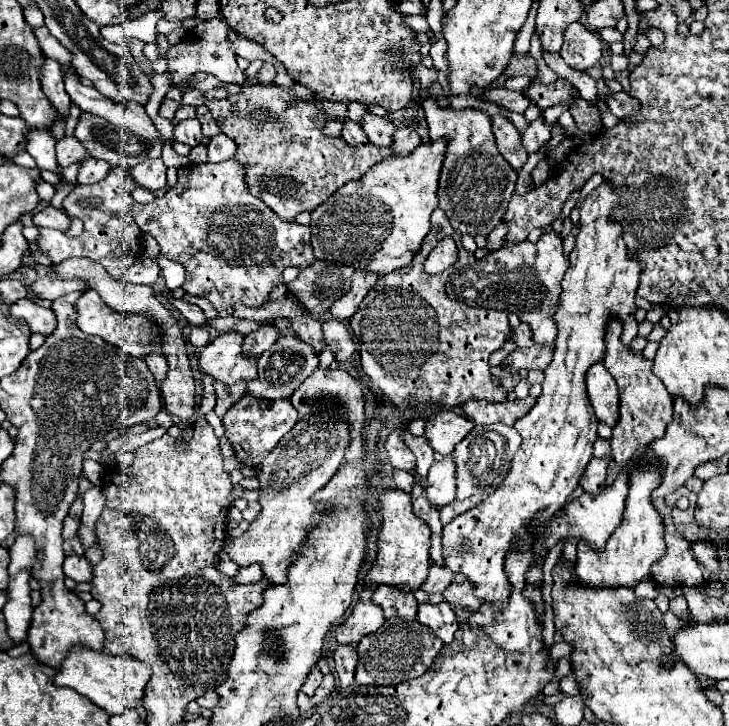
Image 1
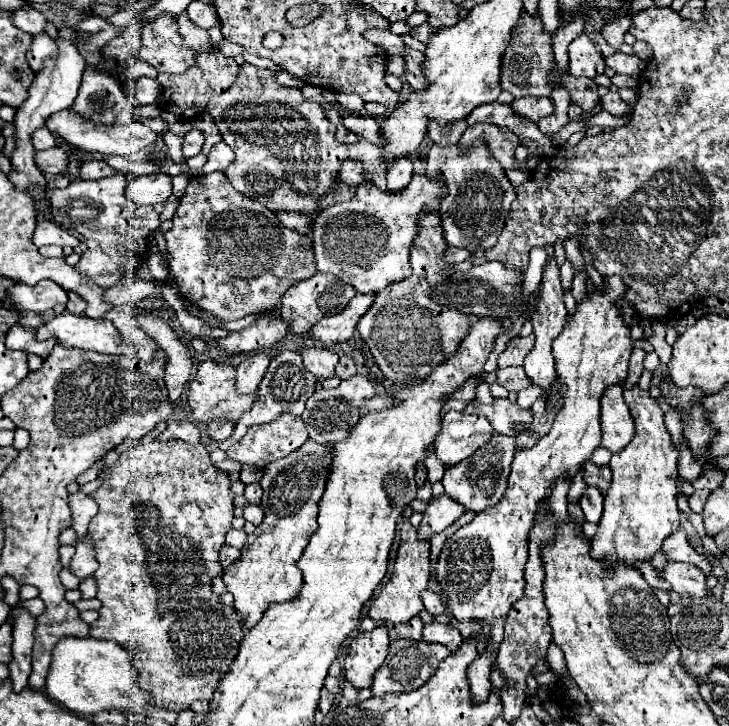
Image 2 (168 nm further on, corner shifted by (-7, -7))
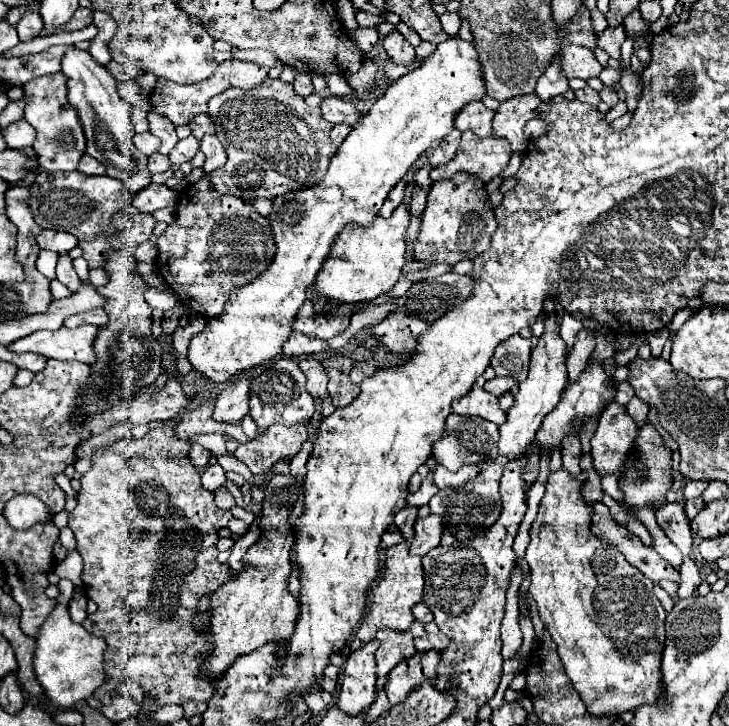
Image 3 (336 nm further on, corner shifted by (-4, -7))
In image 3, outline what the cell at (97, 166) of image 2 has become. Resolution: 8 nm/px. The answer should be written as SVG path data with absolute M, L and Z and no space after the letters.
M87 154L79 160L77 170L83 172L83 174L89 174L89 176L101 176L101 174L105 174L105 168L101 166L101 162L95 160L95 158L91 158L91 156L87 156Z

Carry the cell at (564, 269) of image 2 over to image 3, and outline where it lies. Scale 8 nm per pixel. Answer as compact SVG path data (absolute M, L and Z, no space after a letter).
M565 314L565 316L563 316L563 322L561 322L561 330L559 330L559 334L561 334L561 338L565 340L567 354L569 354L569 350L573 348L575 340L577 340L577 334L579 334L581 330L583 330L583 324L581 324L581 320L573 318L571 314Z

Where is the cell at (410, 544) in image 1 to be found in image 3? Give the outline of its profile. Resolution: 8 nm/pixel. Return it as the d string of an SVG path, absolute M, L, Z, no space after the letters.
M399 546L389 548L385 556L385 570L383 580L373 590L373 596L369 600L369 612L361 620L361 626L357 630L357 638L367 644L375 638L375 632L381 628L391 628L395 632L405 632L413 624L411 608L421 602L423 598L423 568L419 556L409 556L409 550L399 550Z

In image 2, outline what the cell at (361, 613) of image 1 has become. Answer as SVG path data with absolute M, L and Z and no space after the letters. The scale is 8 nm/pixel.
M380 624L372 632L358 632L350 640L350 652L346 656L344 676L356 688L370 686L376 668L384 662L388 654L388 644L390 638L388 638L386 624Z

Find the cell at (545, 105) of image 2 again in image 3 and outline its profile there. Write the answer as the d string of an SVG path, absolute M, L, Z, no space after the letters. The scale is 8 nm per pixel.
M523 94L501 102L493 118L493 136L509 140L513 152L523 152L527 144L523 128L531 118L537 116L537 104L541 104L537 94Z

